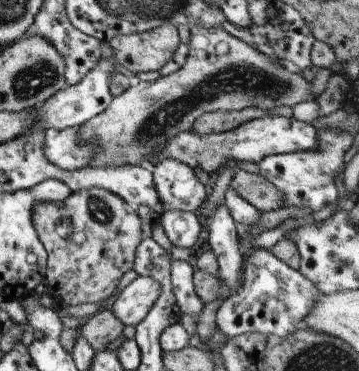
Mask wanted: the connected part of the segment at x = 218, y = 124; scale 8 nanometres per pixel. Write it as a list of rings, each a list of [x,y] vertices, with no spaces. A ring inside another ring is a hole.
[[[250,106],[243,110],[218,110],[217,112],[206,112],[198,115],[198,119],[194,122],[192,130],[200,135],[219,134],[236,129],[239,125],[247,121],[262,117],[264,114],[282,114],[292,118],[292,108],[290,106],[282,106],[274,110],[263,110],[256,106]]]

